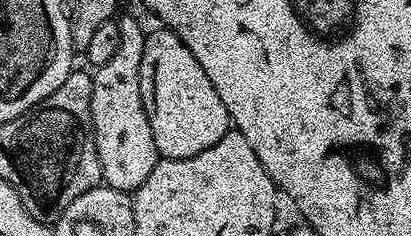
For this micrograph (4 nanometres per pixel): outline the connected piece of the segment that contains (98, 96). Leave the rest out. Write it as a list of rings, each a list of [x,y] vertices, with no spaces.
[[[122,17],[119,32],[119,48],[115,56],[92,71],[91,120],[104,185],[132,192],[140,188],[147,176],[151,176],[151,168],[155,168],[159,155],[155,148],[155,136],[151,136],[147,112],[143,108],[143,96],[139,92],[139,64],[143,64],[147,30],[135,19]]]

